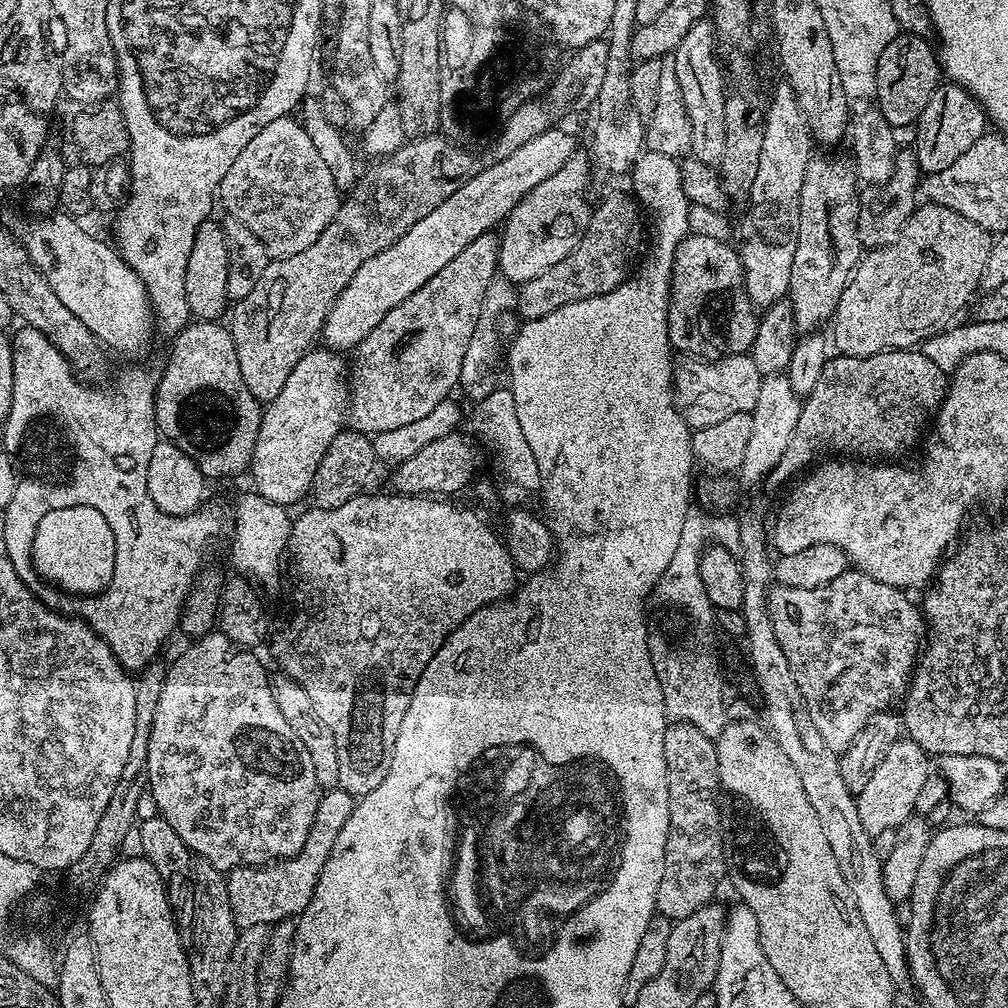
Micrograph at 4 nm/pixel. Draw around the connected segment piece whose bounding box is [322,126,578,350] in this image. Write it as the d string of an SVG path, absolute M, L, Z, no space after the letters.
M557 126L538 134L509 157L474 173L458 186L458 190L454 190L454 194L450 194L450 198L446 198L446 202L442 202L442 206L434 206L426 218L418 218L418 222L414 222L398 242L362 262L362 266L354 270L354 278L346 282L342 294L336 296L326 314L323 343L333 350L355 349L366 334L370 334L370 330L374 330L374 326L378 326L378 322L398 306L398 302L406 302L414 290L422 290L422 286L426 286L442 266L458 258L474 238L503 225L514 206L518 206L518 202L530 194L538 182L546 182L550 174L566 166L568 159L577 155L575 138L562 129Z

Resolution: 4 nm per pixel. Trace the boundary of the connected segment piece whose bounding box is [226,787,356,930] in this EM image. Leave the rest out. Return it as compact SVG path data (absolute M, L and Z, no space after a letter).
M343 788L325 791L318 802L318 814L314 814L314 826L310 826L306 846L297 856L263 866L234 868L227 873L230 910L234 910L237 929L263 924L271 926L280 920L299 917L306 910L318 886L322 866L326 866L326 858L330 858L330 850L334 850L334 841L338 839L342 826L346 826L346 818L350 818L355 808L356 800Z

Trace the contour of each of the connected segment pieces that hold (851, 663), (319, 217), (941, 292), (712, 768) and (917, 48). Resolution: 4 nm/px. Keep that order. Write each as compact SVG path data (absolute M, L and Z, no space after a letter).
M849 570L834 582L826 586L818 586L814 590L798 590L797 588L773 587L768 594L768 609L770 610L770 622L774 622L774 635L778 637L778 646L782 646L782 654L786 654L786 662L790 662L790 674L794 674L794 682L798 682L798 690L802 690L802 698L806 702L806 710L810 716L810 722L814 722L815 729L822 736L822 742L832 752L837 754L845 752L858 738L858 734L864 729L872 718L879 712L887 712L893 707L892 703L899 701L908 691L908 685L912 679L912 673L916 667L918 653L922 648L922 641L926 636L926 625L919 607L916 608L907 600L905 593L894 586L886 586L878 582L873 576L867 576L859 570Z
M292 119L262 126L246 142L246 150L234 158L234 166L226 170L218 189L219 203L224 203L227 215L254 230L272 258L299 254L311 246L334 218L342 199L329 167L307 137L301 121Z
M921 203L892 243L869 251L856 265L852 279L842 290L836 315L831 321L830 340L835 351L842 356L873 356L892 348L912 348L925 337L951 325L957 319L956 311L964 307L980 288L982 270L986 270L992 241L990 233L970 222L970 218L962 218L962 214L941 204Z
M673 723L664 735L666 754L666 782L670 790L670 830L666 838L666 858L662 870L662 882L658 882L656 911L667 920L690 918L702 906L713 903L716 887L725 879L724 839L722 838L722 793L718 778L718 754L716 741L702 732L698 726L688 723Z
M909 32L897 34L894 42L882 50L882 58L878 58L876 71L876 95L874 103L880 113L890 122L893 128L911 129L922 114L926 102L930 102L930 94L942 82L942 69L935 47L928 45L929 41L922 36Z

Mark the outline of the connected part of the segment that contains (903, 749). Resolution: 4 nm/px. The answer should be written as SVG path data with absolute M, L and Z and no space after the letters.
M907 738L896 740L894 746L886 750L886 758L878 762L870 782L866 782L866 786L862 786L862 790L855 793L858 818L862 818L862 826L869 836L875 838L882 834L882 830L897 829L902 822L913 819L922 782L926 782L930 774L928 763L928 753L922 750L922 746L918 746L918 742Z

